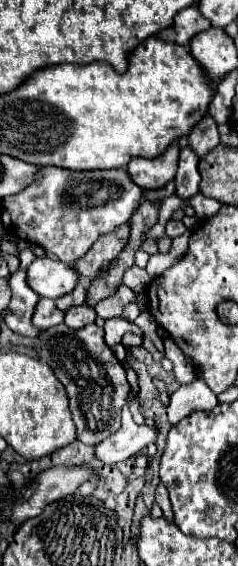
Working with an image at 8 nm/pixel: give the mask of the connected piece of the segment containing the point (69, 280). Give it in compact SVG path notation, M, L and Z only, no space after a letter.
M35 258L31 266L27 268L27 284L29 288L43 296L43 298L61 298L67 292L71 292L77 284L79 276L73 272L71 266L61 264L59 260L49 260L45 258Z

